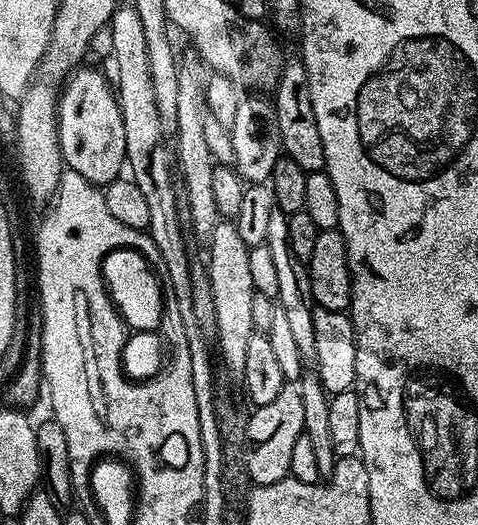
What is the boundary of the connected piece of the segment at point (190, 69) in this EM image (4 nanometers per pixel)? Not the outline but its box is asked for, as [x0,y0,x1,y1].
[172,57,220,241]

